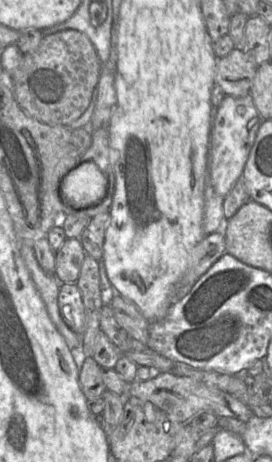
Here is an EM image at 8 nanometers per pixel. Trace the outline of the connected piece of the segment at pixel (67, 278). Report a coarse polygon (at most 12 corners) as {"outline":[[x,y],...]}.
{"outline":[[66,238],[55,255],[59,283],[76,283],[86,256],[81,241]]}

